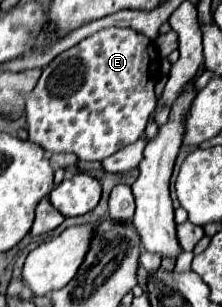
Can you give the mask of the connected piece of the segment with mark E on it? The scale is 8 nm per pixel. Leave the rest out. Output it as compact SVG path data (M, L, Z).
M106 27L82 39L78 45L56 55L44 69L26 99L28 141L40 145L48 153L76 153L80 161L102 161L116 151L136 143L146 129L148 117L156 107L156 75L160 71L160 55L146 35L130 27Z

